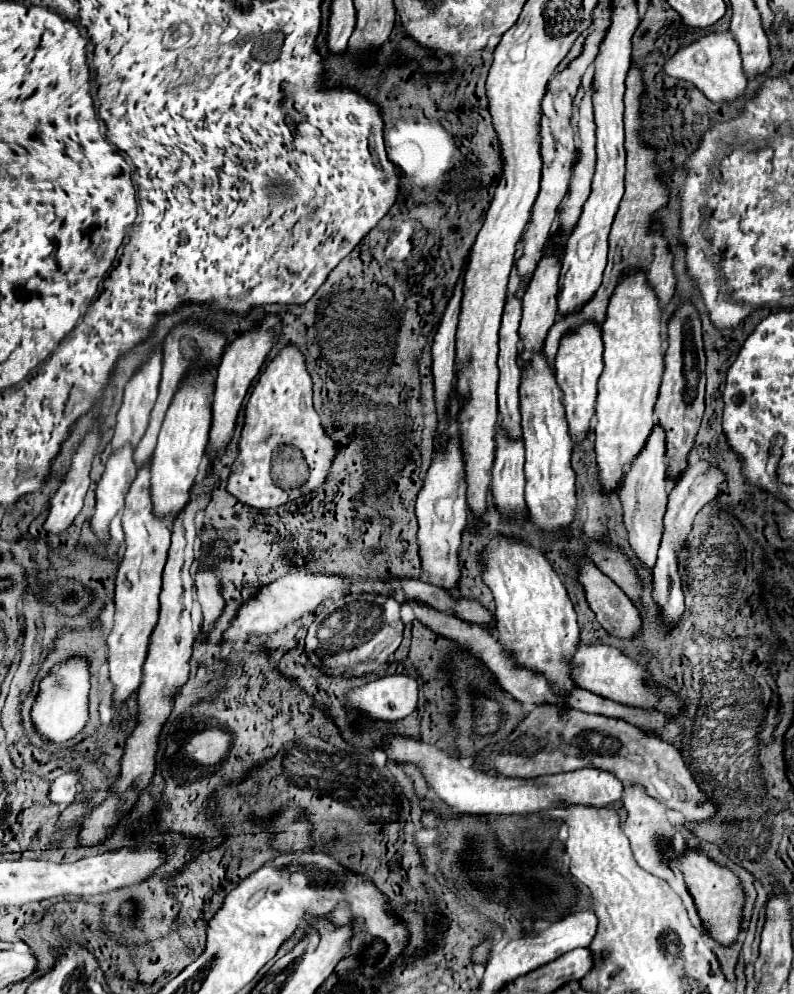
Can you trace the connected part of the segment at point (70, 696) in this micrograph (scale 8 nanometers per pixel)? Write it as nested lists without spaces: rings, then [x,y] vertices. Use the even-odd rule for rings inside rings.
[[[73,656],[67,660],[57,662],[51,672],[41,680],[35,704],[31,708],[33,726],[39,736],[53,744],[65,744],[73,740],[89,720],[89,690],[91,690],[91,662],[81,656]],[[61,686],[61,688],[59,688]],[[49,734],[49,738],[47,738]]]

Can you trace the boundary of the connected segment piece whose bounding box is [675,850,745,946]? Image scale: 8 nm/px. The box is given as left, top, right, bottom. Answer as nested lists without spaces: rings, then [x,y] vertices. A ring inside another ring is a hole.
[[[689,850],[683,856],[679,856],[675,860],[675,866],[685,878],[687,890],[695,900],[695,906],[699,910],[699,916],[701,916],[707,932],[725,946],[733,944],[735,938],[737,938],[737,932],[739,932],[741,908],[743,908],[743,902],[745,902],[739,878],[733,872],[729,872],[723,866],[709,860],[705,854],[697,852],[697,850]]]

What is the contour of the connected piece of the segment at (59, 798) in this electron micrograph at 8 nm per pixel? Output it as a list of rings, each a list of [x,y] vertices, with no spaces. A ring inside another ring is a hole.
[[[75,774],[59,776],[49,788],[49,800],[59,808],[69,806],[77,796],[77,784],[79,784],[79,776]]]

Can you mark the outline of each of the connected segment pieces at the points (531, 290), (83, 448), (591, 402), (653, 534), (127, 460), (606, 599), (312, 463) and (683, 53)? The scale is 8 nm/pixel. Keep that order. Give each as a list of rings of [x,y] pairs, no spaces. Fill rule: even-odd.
[[[545,254],[529,282],[527,292],[523,294],[523,318],[519,326],[519,336],[521,336],[521,352],[541,352],[547,332],[557,320],[557,278],[561,270],[561,262],[557,260],[557,254]]]
[[[91,430],[81,442],[63,486],[57,490],[57,494],[51,500],[51,510],[43,524],[47,534],[61,534],[71,526],[75,516],[81,512],[83,498],[89,488],[91,460],[97,446],[99,446],[99,434],[97,430]]]
[[[585,324],[581,330],[573,332],[565,342],[561,342],[561,350],[555,362],[555,378],[561,390],[561,404],[565,408],[565,418],[569,424],[569,436],[573,444],[581,442],[589,434],[591,418],[595,414],[595,398],[597,398],[597,380],[603,372],[603,344],[601,332],[595,324]]]
[[[659,426],[653,428],[645,450],[633,462],[633,470],[625,476],[625,486],[621,486],[621,506],[623,506],[623,526],[627,530],[629,546],[637,560],[653,570],[657,562],[657,550],[663,536],[663,516],[667,506],[667,478],[665,478],[665,436]]]
[[[123,448],[109,458],[103,478],[97,486],[97,508],[93,518],[89,520],[93,534],[103,544],[111,540],[109,524],[117,516],[117,512],[123,508],[123,498],[131,482],[135,480],[135,474],[137,472],[135,472],[131,448]]]
[[[583,562],[579,582],[587,590],[587,600],[597,622],[613,636],[629,638],[639,630],[639,612],[627,594],[617,588],[597,566]]]
[[[285,344],[261,372],[245,408],[245,424],[239,440],[239,456],[231,468],[231,476],[227,482],[227,490],[237,500],[259,510],[275,508],[303,494],[313,492],[317,486],[325,482],[335,450],[333,450],[333,440],[321,428],[311,396],[313,396],[313,380],[307,372],[305,356],[299,350],[299,346]],[[285,442],[293,442],[293,446],[297,446],[297,450],[305,454],[305,466],[309,466],[309,478],[301,482],[301,494],[297,494],[297,490],[285,490],[285,486],[277,486],[277,482],[273,482],[273,474],[269,474],[269,462],[273,462],[273,450],[277,450],[277,446],[285,446]]]
[[[731,30],[725,32],[711,32],[683,48],[679,48],[665,64],[663,70],[681,80],[693,82],[711,102],[733,102],[735,98],[743,96],[743,90],[747,86],[747,78],[741,68],[741,54],[737,40]]]

